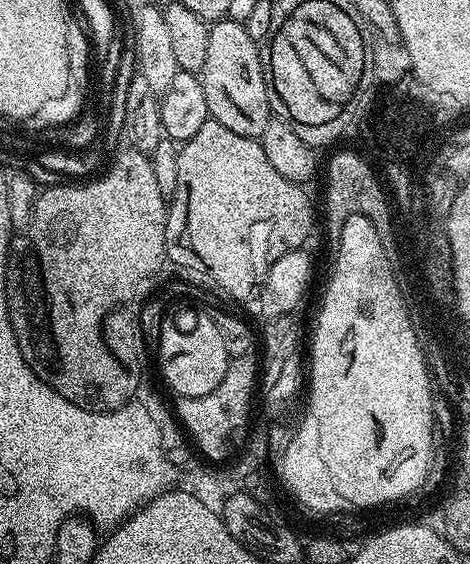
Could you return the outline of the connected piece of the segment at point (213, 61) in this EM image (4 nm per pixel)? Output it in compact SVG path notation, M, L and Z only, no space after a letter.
M228 17L218 19L209 28L207 61L203 61L203 69L199 72L203 94L207 97L210 119L219 121L219 125L227 125L231 133L239 133L248 139L257 139L262 136L271 118L267 101L267 85L263 81L262 54L262 48L253 40L251 33L247 33L244 22Z

